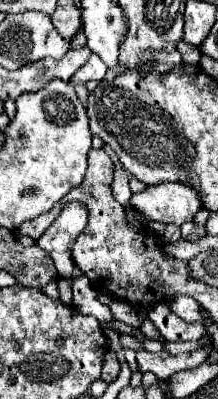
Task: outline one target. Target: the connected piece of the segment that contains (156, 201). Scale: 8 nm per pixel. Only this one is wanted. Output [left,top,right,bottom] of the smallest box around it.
[131,182,201,224]

